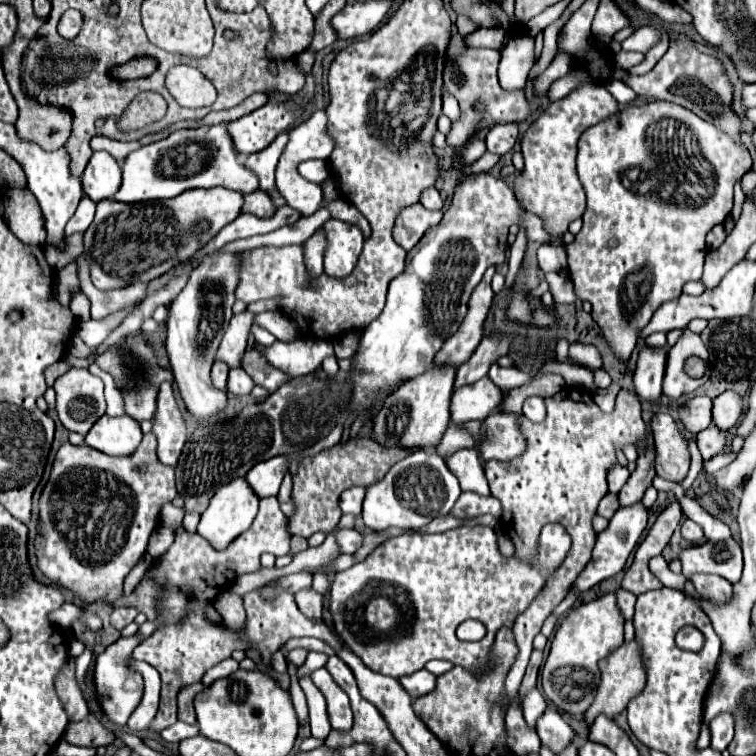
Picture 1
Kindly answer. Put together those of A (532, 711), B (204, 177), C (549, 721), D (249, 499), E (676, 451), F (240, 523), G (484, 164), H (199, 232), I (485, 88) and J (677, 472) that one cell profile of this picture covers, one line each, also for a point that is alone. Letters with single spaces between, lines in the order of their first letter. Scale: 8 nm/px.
A
B
C
D F
E J
G
H
I

